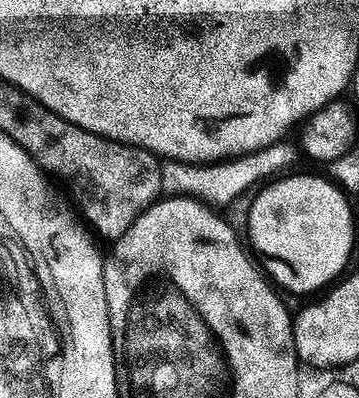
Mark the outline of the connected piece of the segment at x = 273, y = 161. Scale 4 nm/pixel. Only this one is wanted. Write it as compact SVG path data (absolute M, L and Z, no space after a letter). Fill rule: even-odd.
M277 141L271 146L261 147L257 151L251 151L245 155L235 156L228 160L219 160L213 163L184 163L179 160L162 161L161 186L170 195L191 195L213 206L224 206L230 200L237 198L243 190L262 183L289 167L299 156L296 145L290 141Z

